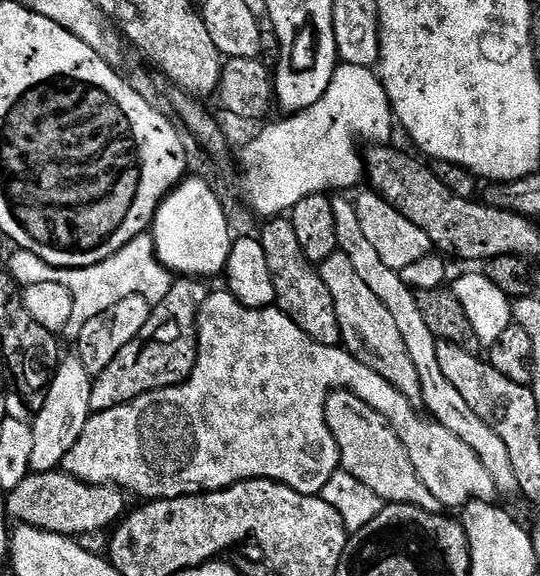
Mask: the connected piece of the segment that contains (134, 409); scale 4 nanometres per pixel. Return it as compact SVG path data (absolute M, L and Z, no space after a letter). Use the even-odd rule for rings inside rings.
M221 289L215 294L214 291L207 293L204 304L198 309L198 355L189 378L178 386L148 392L123 406L91 413L90 418L84 424L84 432L80 432L80 440L76 440L76 444L72 444L72 452L68 452L68 456L64 456L62 460L61 469L65 473L81 482L90 482L94 486L125 488L131 495L133 495L132 493L139 494L142 500L208 494L212 490L227 490L228 487L235 486L238 482L247 482L253 478L267 478L270 482L283 482L285 486L292 488L298 494L318 496L321 495L324 484L328 484L328 480L332 480L332 476L340 468L336 440L326 423L326 397L331 390L351 390L356 396L360 396L360 400L364 400L364 404L368 404L376 412L380 412L384 416L384 420L388 420L392 432L396 432L400 444L404 446L404 452L408 452L408 460L412 460L412 464L416 468L416 476L420 476L420 480L424 480L424 488L428 488L428 492L432 492L432 496L436 496L436 500L440 500L443 508L450 508L450 506L461 508L467 502L490 500L495 497L496 491L492 476L488 476L488 470L484 468L484 464L480 464L480 460L472 452L472 448L468 448L468 444L464 444L460 440L460 436L456 436L456 432L448 432L448 428L444 428L433 418L420 412L419 407L406 399L402 392L396 392L396 388L392 388L392 384L388 384L388 380L384 380L384 376L372 372L372 368L368 368L368 364L360 364L360 360L353 358L342 346L325 346L312 340L312 336L300 332L300 328L296 328L296 324L292 324L292 320L288 320L288 316L284 316L284 312L280 312L277 306L272 305L266 306L262 310L253 310L236 301L229 289Z

